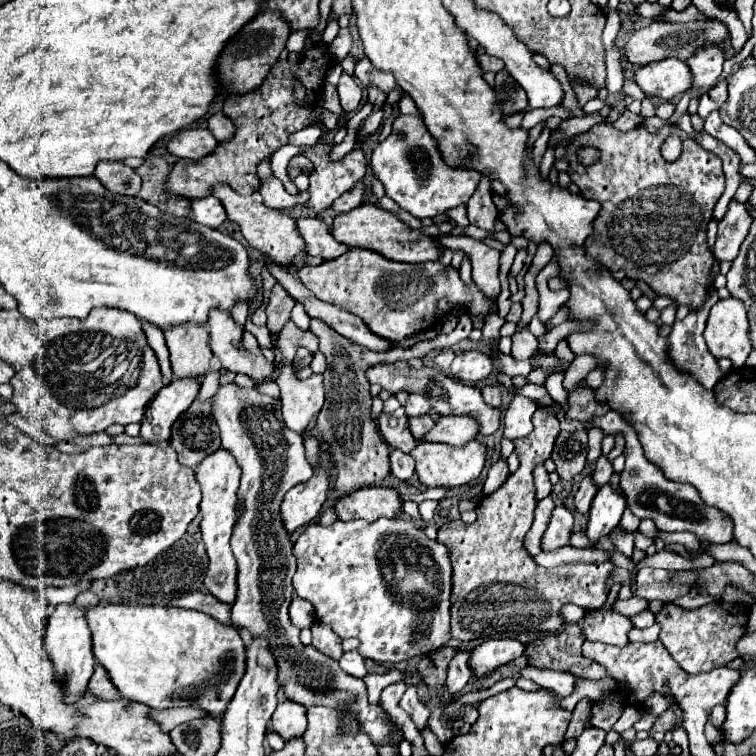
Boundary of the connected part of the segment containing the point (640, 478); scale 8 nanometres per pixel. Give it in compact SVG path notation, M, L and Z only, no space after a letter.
M608 412L602 418L594 418L594 422L584 424L586 428L598 426L604 430L604 434L618 434L622 432L625 436L625 467L620 474L620 486L628 496L628 506L630 510L640 518L650 518L654 520L658 530L666 530L666 532L694 532L698 538L704 538L712 544L724 544L732 540L732 530L734 526L730 524L730 516L726 516L724 512L718 512L714 506L708 506L698 490L692 484L682 484L682 482L672 482L664 476L664 472L654 466L652 462L646 460L638 434L634 432L634 428L618 414L618 412Z

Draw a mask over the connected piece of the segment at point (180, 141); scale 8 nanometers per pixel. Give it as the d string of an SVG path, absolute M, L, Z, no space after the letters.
M194 128L194 130L180 130L168 142L168 152L178 158L192 158L200 160L202 156L214 152L218 140L208 128Z

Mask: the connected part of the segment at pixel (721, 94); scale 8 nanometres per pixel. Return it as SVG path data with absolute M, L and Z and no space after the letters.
M722 80L722 82L718 82L710 92L706 92L706 96L702 96L700 98L700 108L698 108L698 116L702 118L702 120L706 120L706 116L712 112L712 110L718 110L724 102L726 102L726 98L728 98L728 90L726 90L726 80Z

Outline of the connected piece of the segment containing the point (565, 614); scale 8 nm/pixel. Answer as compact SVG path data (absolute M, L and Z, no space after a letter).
M574 604L562 606L562 620L564 620L566 624L570 624L570 622L580 622L580 620L584 618L584 615L584 610L578 608L578 606L574 606Z

